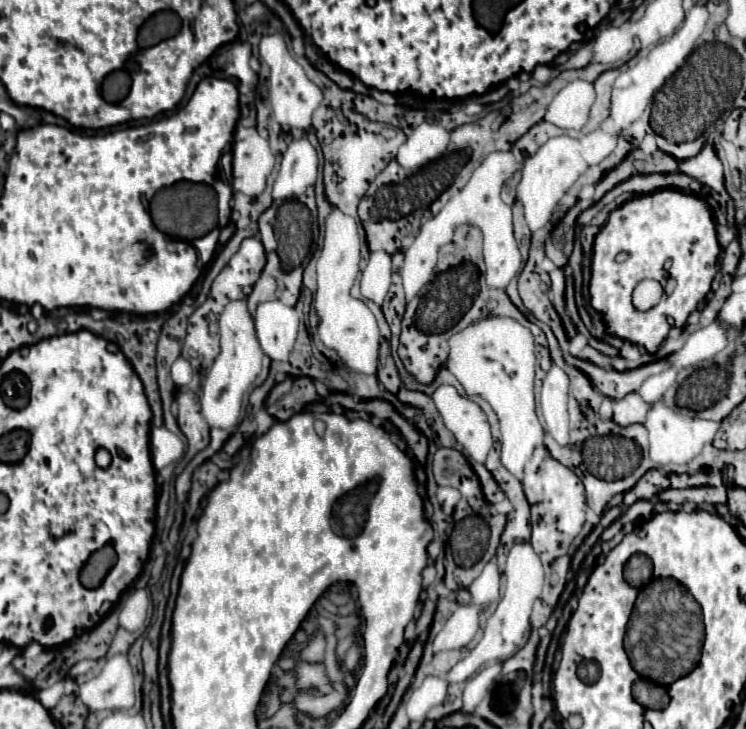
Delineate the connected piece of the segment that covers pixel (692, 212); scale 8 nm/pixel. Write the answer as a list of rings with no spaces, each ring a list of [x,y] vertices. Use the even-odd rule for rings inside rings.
[[[674,188],[636,196],[610,212],[594,240],[590,304],[604,316],[608,334],[644,346],[648,354],[654,354],[670,328],[684,326],[690,312],[704,302],[716,274],[718,254],[714,218],[704,200]],[[668,260],[670,266],[666,266]],[[644,278],[670,280],[672,292],[664,294],[652,310],[638,312],[632,308],[632,290]]]

